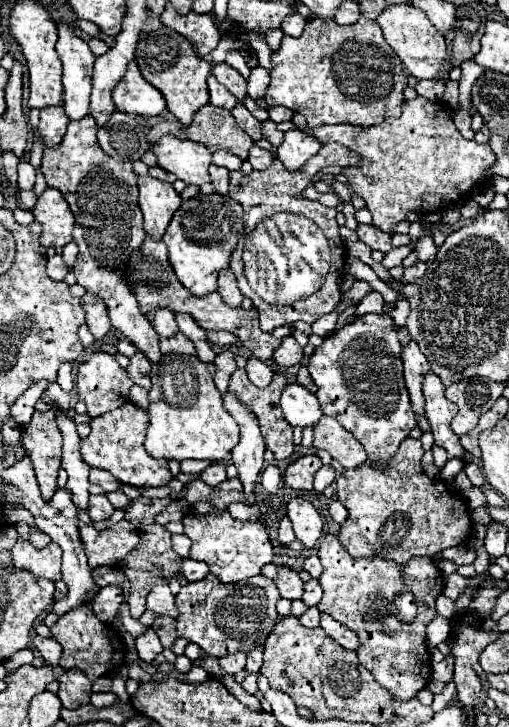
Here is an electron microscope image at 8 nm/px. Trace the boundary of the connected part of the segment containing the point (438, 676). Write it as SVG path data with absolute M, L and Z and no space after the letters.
M446 657L444 661L440 661L440 663L434 663L432 665L432 679L436 679L436 681L442 681L442 683L448 683L448 681L452 681L452 663L454 663L454 659L452 657Z

